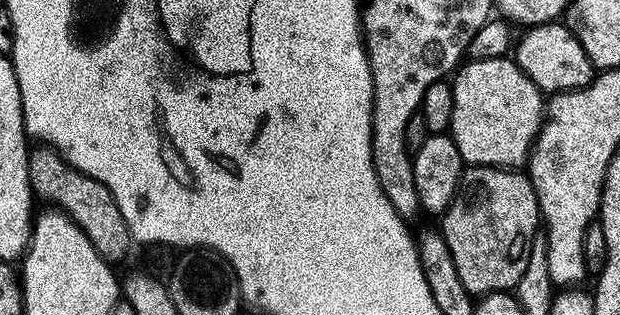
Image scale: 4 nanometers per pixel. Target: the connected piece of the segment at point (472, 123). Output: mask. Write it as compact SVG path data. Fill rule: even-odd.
M509 57L467 61L453 75L451 92L452 120L448 131L460 152L463 163L470 166L518 168L529 159L534 140L544 121L544 94L524 76L524 72Z

